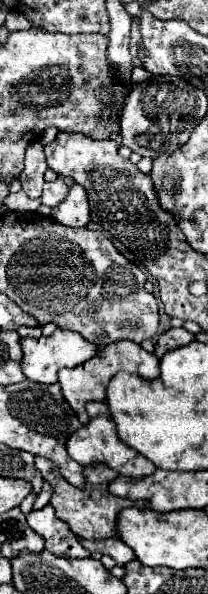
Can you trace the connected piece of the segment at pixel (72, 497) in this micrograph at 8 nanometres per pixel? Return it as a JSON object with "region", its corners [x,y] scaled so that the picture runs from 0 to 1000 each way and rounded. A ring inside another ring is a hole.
{"region":[[[173,769],[173,786],[192,790],[202,803],[260,820],[260,833],[240,840],[240,850],[269,857],[269,870],[317,877],[337,884],[337,891],[356,894],[365,904],[385,907],[433,907],[433,911],[471,911],[471,907],[529,907],[529,904],[567,904],[558,894],[558,867],[596,857],[596,854],[663,854],[663,857],[702,857],[712,847],[683,843],[635,843],[635,840],[596,840],[596,837],[558,837],[519,827],[519,813],[538,813],[567,800],[558,793],[538,793],[529,786],[500,783],[462,783],[462,786],[404,786],[404,800],[413,800],[413,823],[375,823],[356,816],[337,816],[279,793],[269,779],[212,773],[212,769]]]}

